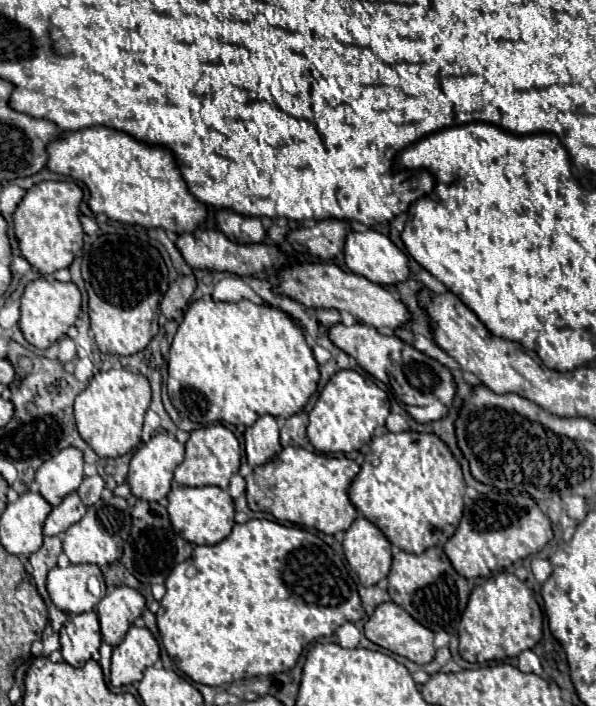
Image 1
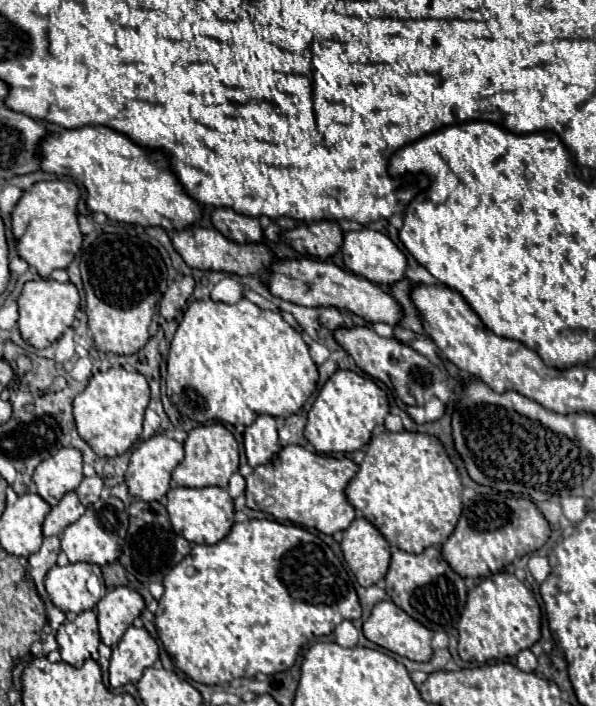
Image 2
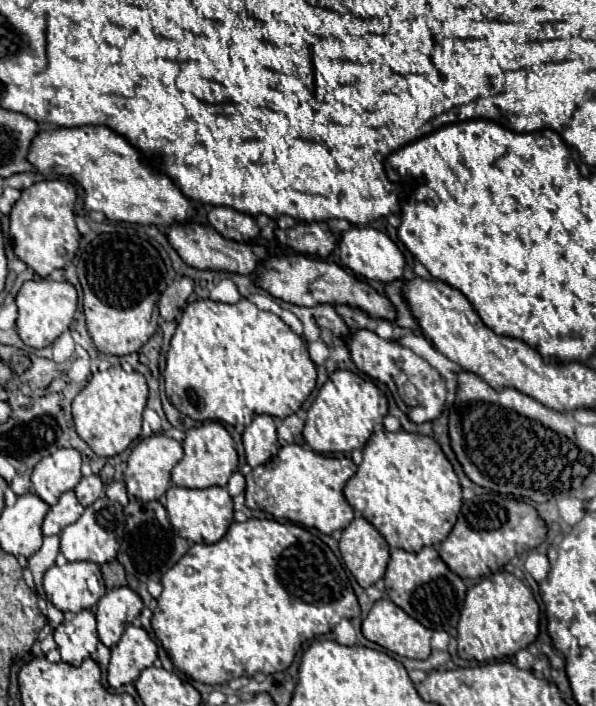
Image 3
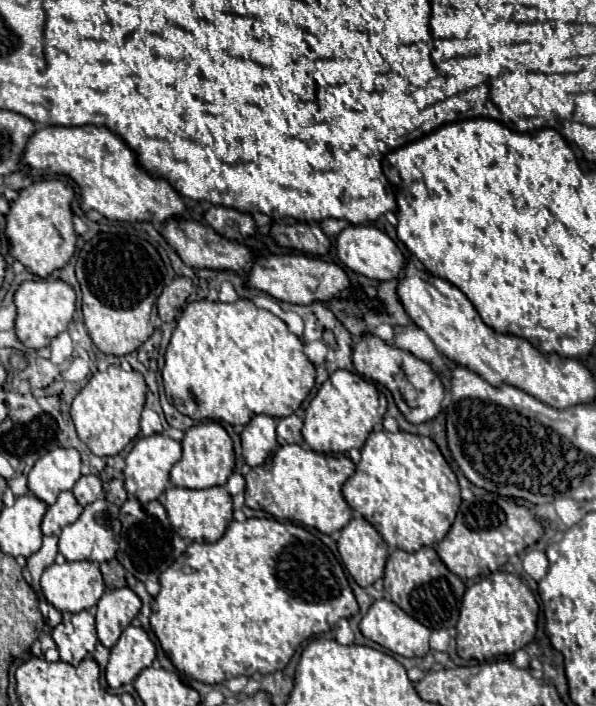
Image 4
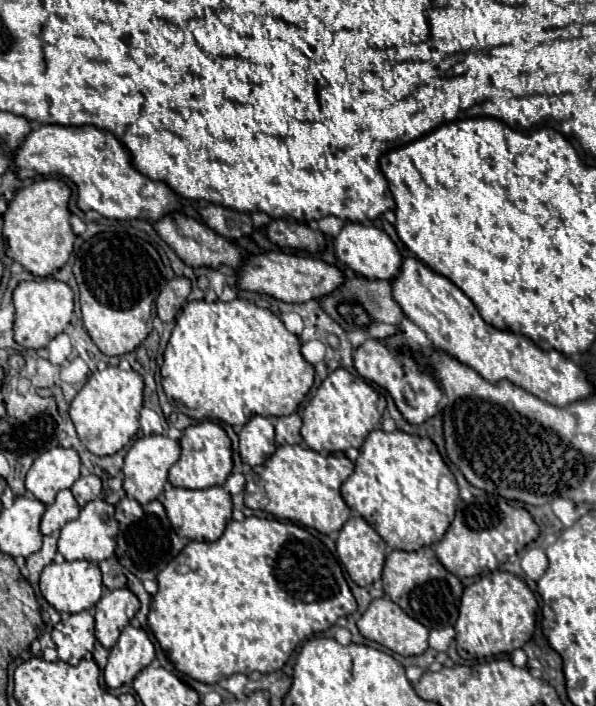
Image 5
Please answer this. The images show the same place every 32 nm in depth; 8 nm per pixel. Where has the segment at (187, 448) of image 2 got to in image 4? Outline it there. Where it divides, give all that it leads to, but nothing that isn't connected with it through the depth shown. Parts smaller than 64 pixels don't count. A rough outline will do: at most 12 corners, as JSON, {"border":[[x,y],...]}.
{"border":[[218,422],[192,426],[170,482],[224,486],[234,448]]}

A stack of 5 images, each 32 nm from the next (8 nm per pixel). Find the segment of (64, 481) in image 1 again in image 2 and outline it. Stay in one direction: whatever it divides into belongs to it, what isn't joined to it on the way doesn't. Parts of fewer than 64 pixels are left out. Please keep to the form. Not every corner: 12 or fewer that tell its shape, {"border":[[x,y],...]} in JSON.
{"border":[[60,448],[32,476],[36,492],[56,506],[82,478],[82,454]]}

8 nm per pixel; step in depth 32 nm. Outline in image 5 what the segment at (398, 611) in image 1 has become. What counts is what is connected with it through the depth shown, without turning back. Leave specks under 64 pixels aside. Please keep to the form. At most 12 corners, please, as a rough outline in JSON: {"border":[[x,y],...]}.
{"border":[[386,596],[356,622],[364,638],[402,656],[428,648],[428,628]]}

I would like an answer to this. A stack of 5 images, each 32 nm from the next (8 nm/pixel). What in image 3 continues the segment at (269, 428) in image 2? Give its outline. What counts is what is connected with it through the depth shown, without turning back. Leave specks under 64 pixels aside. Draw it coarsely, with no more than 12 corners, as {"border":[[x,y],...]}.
{"border":[[256,416],[242,432],[254,468],[278,452],[272,416]]}

